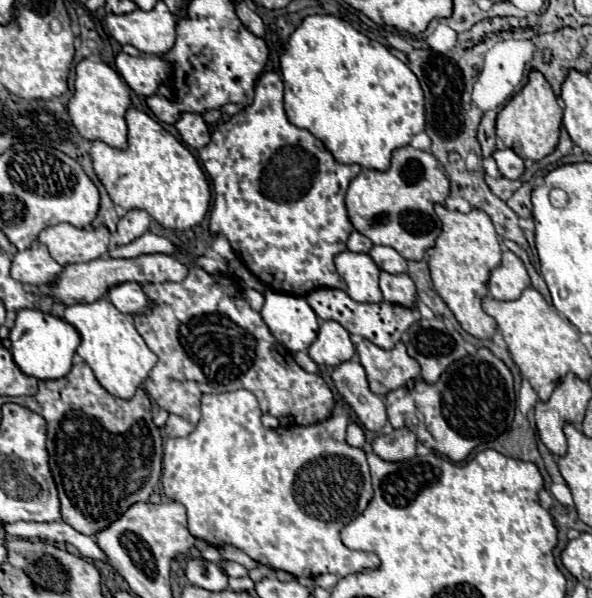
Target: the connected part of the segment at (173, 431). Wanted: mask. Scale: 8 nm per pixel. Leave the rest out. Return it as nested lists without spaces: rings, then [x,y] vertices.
[[[172,414],[172,416],[168,418],[166,426],[164,426],[164,430],[166,430],[168,436],[188,436],[194,428],[196,428],[196,426],[194,426],[192,422],[188,422],[188,420],[184,420],[184,418],[176,416],[176,414]]]

